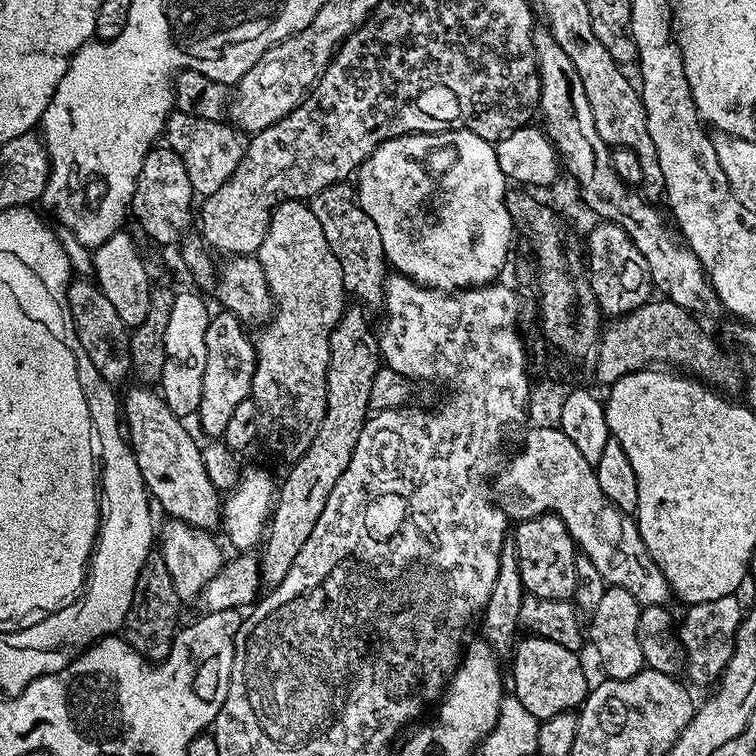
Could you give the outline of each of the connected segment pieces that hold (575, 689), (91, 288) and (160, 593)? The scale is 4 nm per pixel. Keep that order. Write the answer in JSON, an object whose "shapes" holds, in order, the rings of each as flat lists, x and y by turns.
{"shapes":[[[524,634,515,641,510,688,518,702,522,702,522,706,526,706,526,710,530,710,536,720,554,718,563,712,579,709,584,703,590,683,580,655,579,651,558,646,558,642,550,642,541,636]],[[76,278,68,288,69,312,77,330,77,338,81,350,89,355,91,362,97,367,105,385,120,384,129,379,132,363,130,362,130,330,118,318,114,305,106,299,106,294,96,283,88,278]],[[158,552,151,553,139,572,138,582,135,583,134,598,131,609,127,612,122,634,127,643,145,660,157,664,167,660,172,649,173,634,178,624,174,620,182,607,182,601,174,588,173,579,166,569,165,560]]]}

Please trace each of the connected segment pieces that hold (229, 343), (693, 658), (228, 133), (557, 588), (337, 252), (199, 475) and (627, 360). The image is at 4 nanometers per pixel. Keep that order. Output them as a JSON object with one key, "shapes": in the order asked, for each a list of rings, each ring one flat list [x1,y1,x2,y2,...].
{"shapes":[[[232,312,217,313,206,326,206,374,202,374,202,402,198,413,200,428,208,438,223,437,232,412,251,397,252,375,256,369,256,346,249,329]],[[726,595,713,601,691,605,678,626,681,649,685,655,685,673,700,685,717,683,733,654,733,642,743,620,744,608,737,595]],[[178,111,169,115,163,135,167,147,172,148,178,158,182,158,192,191,200,198,214,194,214,190,218,190,218,186,222,186,222,182,226,182,234,174,234,170,238,170,238,162,244,157,245,150,245,145,242,140,240,144,239,138,241,139,237,129,227,123]],[[545,514,519,521,515,528,518,570,522,574,525,593,543,600,572,600,576,595,574,562,578,549,566,526,554,514]],[[348,182,326,186,326,190,312,197,310,207,314,218,322,222,322,234,326,234,326,242,330,242,330,250,334,250,334,258,338,258,342,266,345,293,349,297,357,296,361,300,357,301,369,309,379,309,384,302,384,281,390,268,384,258,378,226,374,226,370,214,362,210,355,187]],[[135,386,122,397,122,416,126,421,126,439,131,444,138,470,151,499,161,504,173,520,185,520,190,526,216,530,222,524,222,496,217,492,206,466,202,466,200,444,184,429,185,421,166,406,164,397,152,386]],[[653,298,638,310,612,318,603,325,594,353,596,380,603,386,617,384,626,374,656,370,663,366,679,370,721,394,733,394,745,387,740,368,704,333,693,313,663,298]]]}

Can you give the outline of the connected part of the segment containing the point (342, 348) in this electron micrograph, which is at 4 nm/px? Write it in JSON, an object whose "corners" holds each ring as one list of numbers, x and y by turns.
{"corners":[[345,307,340,316,340,321,334,326,328,341,330,342,330,362,326,374,326,414,322,418,322,426,318,426,318,434,314,434,314,442,310,442,310,450,302,458,298,458,289,468,288,477,284,484,279,485,278,495,274,500,274,507,270,517,270,523,266,529,266,539,263,541,264,552,260,557,260,579,265,585,275,586,290,574,290,566,294,566,294,558,298,558,298,550,306,538,310,538,310,530,314,530,314,522,326,510,326,498,330,498,330,490,342,478,346,466,350,466,350,458,354,454,354,446,358,446,358,438,364,429,364,423,370,415,370,386,374,386,374,374,382,366,380,354,380,342,377,333,372,332,372,324,368,321,369,313,363,307]]}

